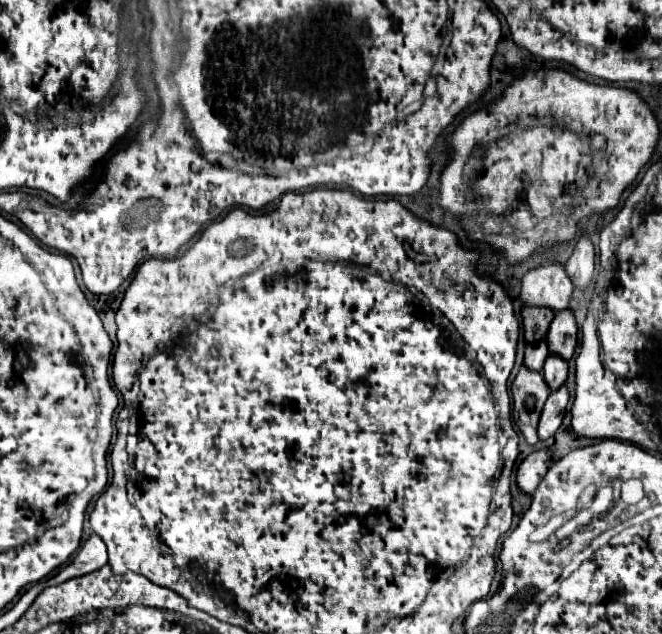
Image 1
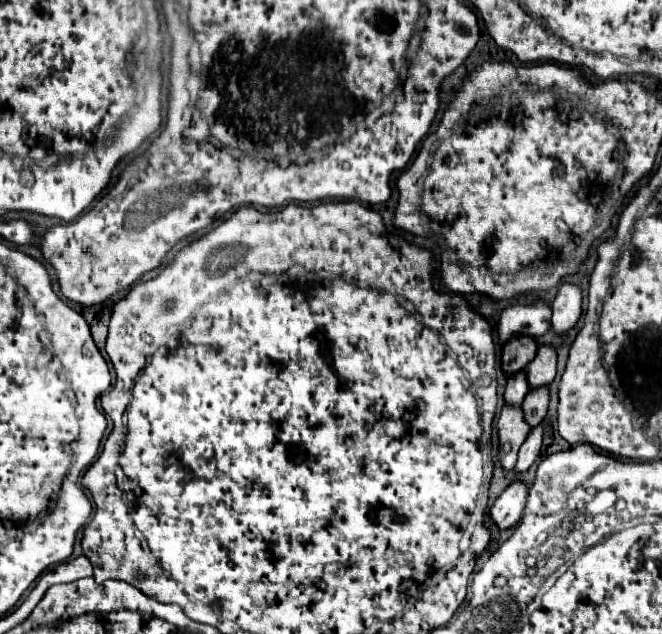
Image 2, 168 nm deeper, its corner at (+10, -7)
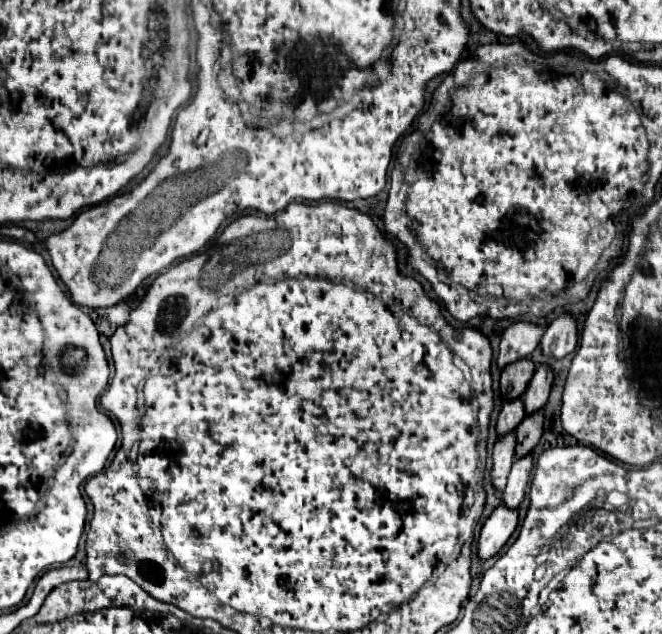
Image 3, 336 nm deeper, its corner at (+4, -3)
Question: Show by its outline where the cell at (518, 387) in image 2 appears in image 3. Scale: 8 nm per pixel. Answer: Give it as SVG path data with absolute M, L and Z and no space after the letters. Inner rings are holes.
M509 400L505 402L499 418L497 418L497 426L495 426L495 432L497 432L497 438L501 438L503 434L509 434L513 432L521 420L525 418L525 410L523 410L523 404L521 400Z

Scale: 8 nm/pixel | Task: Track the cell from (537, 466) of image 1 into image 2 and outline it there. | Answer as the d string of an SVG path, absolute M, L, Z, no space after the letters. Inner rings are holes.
M513 480L503 492L501 496L495 500L495 504L491 506L489 514L493 518L493 522L505 530L505 528L513 528L519 518L521 518L521 512L527 504L527 494L529 494L529 486L527 482L523 480Z

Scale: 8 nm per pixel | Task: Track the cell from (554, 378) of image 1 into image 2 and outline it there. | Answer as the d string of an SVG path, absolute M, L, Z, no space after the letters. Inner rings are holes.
M537 386L537 390L529 390L523 400L523 414L531 428L543 422L549 406L549 386Z

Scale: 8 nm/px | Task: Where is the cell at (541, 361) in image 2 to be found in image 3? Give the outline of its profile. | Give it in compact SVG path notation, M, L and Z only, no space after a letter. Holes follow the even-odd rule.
M539 366L535 370L535 374L533 374L525 394L523 394L523 398L521 398L527 416L535 414L537 410L541 410L547 404L551 384L553 384L553 372L551 372L551 368L549 366Z

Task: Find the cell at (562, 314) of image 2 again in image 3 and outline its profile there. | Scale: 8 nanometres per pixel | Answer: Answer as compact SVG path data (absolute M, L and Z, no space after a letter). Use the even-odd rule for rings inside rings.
M563 314L559 318L555 318L543 338L541 338L541 350L545 356L551 356L551 358L565 358L567 354L571 354L577 346L577 324L575 324L575 318L569 316L569 314Z

